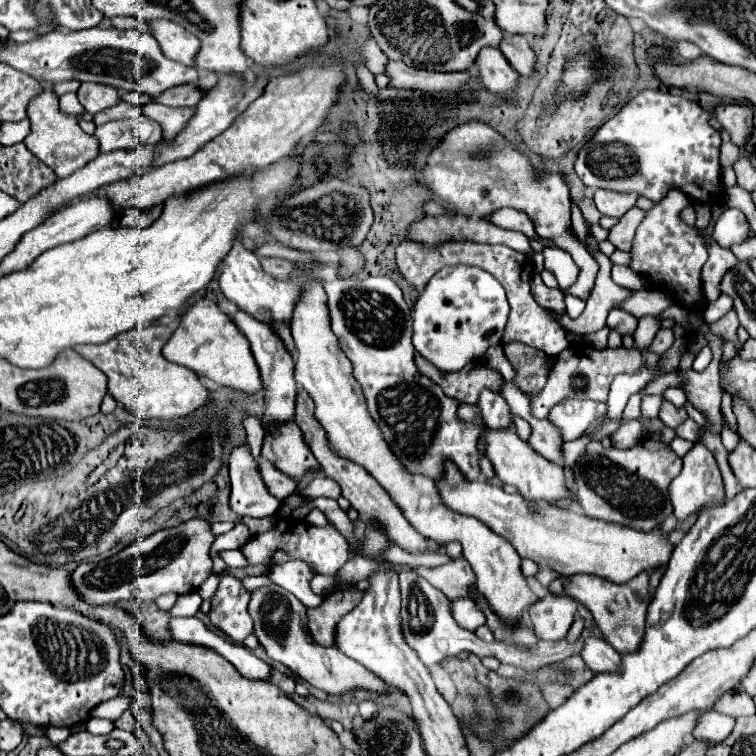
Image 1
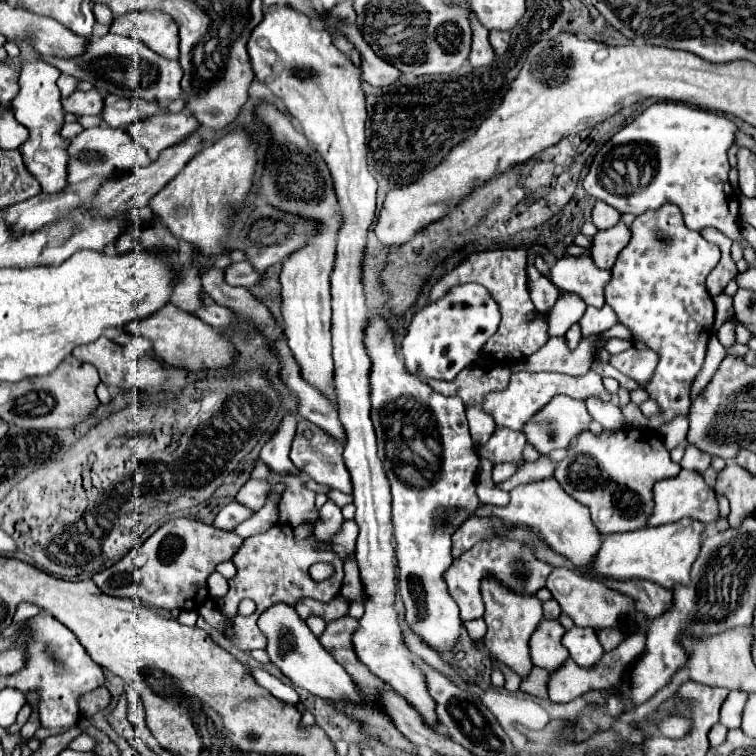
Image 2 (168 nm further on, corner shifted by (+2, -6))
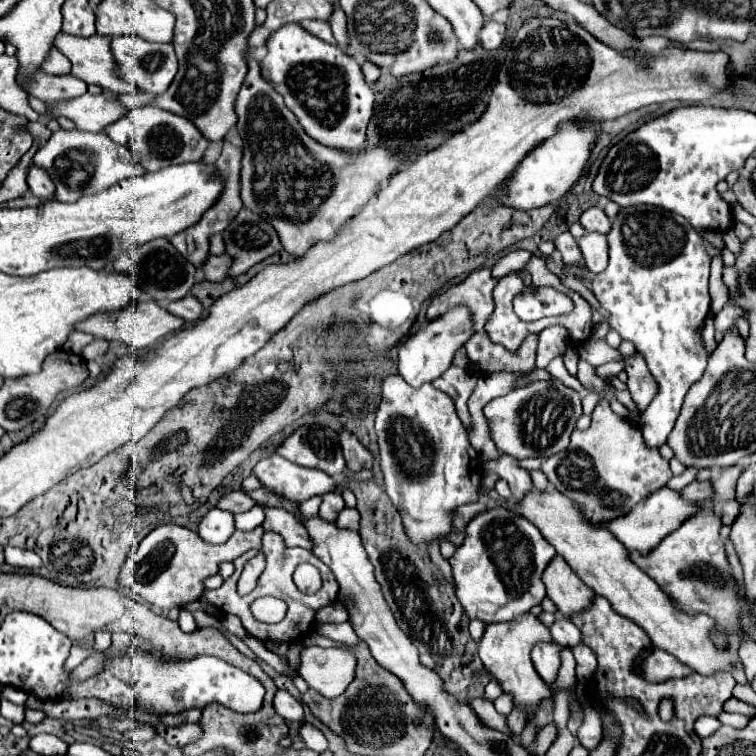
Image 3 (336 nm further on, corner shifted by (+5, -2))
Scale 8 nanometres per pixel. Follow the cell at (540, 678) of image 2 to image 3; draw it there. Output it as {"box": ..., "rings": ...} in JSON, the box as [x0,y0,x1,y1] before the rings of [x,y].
{"box":[508,708,530,734],"rings":[[[514,708],[510,714],[508,714],[508,728],[512,730],[512,734],[520,734],[524,728],[526,728],[526,720],[530,716],[526,712],[522,712],[520,708]]]}

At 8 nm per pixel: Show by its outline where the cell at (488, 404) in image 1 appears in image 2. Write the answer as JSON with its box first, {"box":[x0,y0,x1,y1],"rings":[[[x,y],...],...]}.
{"box":[481,430,525,464],"rings":[[[497,430],[491,436],[491,442],[481,448],[481,456],[487,458],[491,464],[521,464],[523,462],[523,448],[525,438],[519,432],[513,430]]]}

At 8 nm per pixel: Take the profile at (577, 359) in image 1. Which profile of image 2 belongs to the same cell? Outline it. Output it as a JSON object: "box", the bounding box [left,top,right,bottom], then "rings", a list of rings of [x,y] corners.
{"box":[483,370,611,430],"rings":[[[589,370],[581,378],[573,378],[573,376],[567,376],[567,374],[555,374],[555,372],[537,372],[537,374],[519,372],[519,374],[511,376],[505,390],[489,392],[483,398],[483,412],[493,416],[497,430],[503,430],[503,428],[521,430],[523,422],[527,422],[527,418],[531,418],[531,414],[535,414],[535,410],[541,410],[557,394],[567,394],[567,396],[579,398],[579,400],[585,400],[589,396],[599,396],[603,402],[611,400],[611,394],[605,392],[601,378],[593,370]]]}

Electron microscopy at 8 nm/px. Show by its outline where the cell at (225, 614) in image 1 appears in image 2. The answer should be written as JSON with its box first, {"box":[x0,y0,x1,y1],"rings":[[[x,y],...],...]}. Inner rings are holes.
{"box":[215,524,343,652],"rings":[[[275,524],[267,532],[247,538],[241,550],[235,554],[233,564],[237,568],[237,576],[229,580],[229,592],[223,598],[215,600],[215,604],[231,620],[231,630],[227,632],[231,642],[245,652],[267,646],[267,638],[257,626],[259,612],[265,612],[267,608],[281,602],[287,606],[295,606],[301,598],[315,598],[319,602],[329,602],[339,594],[343,582],[343,562],[335,562],[335,558],[331,558],[331,554],[323,554],[323,550],[311,550],[311,546],[307,546],[307,538],[295,540],[293,530],[283,524]],[[317,562],[327,562],[333,566],[333,574],[321,582],[313,580],[309,574],[309,566]],[[243,598],[251,598],[257,602],[257,612],[253,616],[237,614],[239,602]]]}

